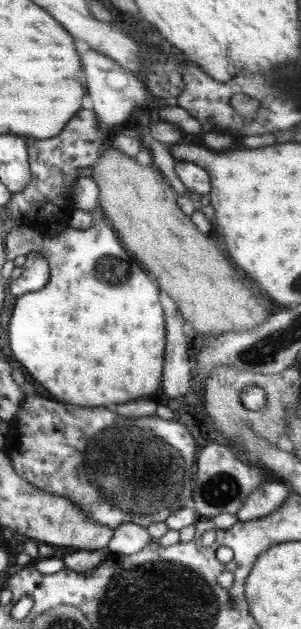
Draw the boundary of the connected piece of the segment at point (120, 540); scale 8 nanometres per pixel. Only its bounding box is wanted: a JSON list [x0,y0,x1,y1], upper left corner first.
[105,523,151,555]

